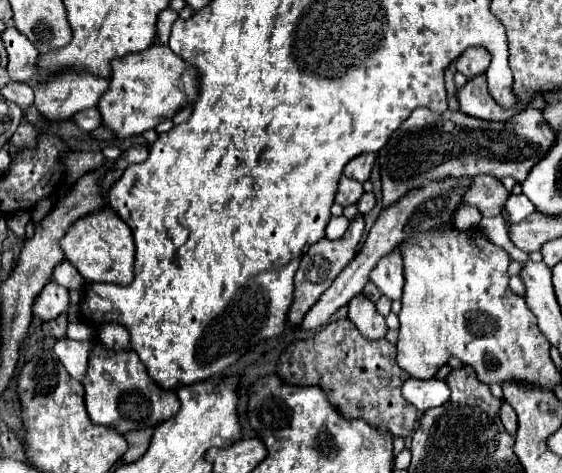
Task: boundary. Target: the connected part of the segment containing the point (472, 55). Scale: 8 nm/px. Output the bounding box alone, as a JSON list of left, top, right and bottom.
[454,48,490,78]

